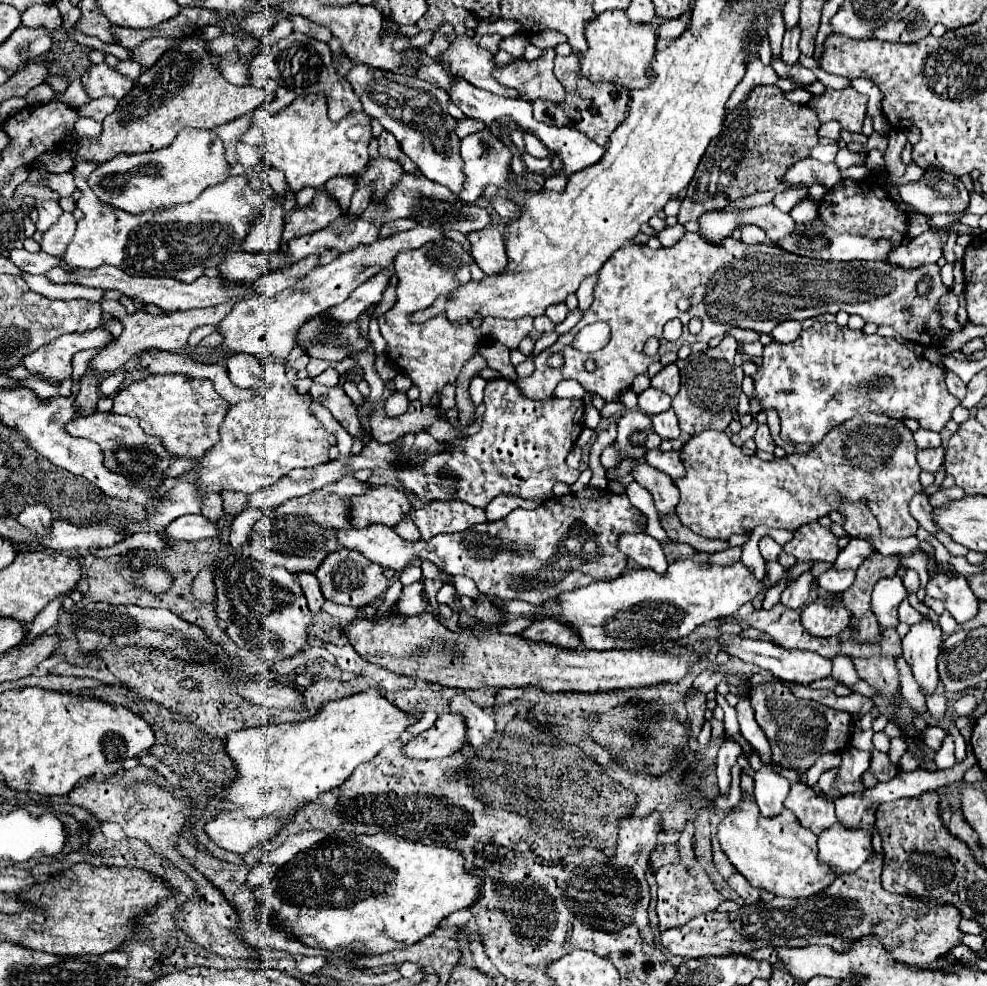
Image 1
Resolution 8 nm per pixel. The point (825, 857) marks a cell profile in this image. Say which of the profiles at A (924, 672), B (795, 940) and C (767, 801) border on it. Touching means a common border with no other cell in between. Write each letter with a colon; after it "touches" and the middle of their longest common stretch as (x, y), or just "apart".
A: apart
B: touches (859, 867)
C: apart

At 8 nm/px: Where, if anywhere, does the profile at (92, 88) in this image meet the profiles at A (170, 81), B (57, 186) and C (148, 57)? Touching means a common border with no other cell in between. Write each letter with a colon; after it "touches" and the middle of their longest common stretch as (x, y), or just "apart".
A: touches (129, 91)
B: apart
C: apart

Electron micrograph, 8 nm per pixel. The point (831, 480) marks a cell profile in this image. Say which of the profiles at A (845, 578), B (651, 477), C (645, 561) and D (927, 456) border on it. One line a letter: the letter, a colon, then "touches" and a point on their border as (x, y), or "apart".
A: apart
B: touches (677, 496)
C: apart
D: touches (917, 461)

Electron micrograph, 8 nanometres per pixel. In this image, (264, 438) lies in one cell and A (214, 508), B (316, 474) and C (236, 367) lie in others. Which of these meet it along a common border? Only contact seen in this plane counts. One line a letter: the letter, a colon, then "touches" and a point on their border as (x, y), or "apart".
A: touches (213, 492)
B: touches (286, 475)
C: touches (262, 378)

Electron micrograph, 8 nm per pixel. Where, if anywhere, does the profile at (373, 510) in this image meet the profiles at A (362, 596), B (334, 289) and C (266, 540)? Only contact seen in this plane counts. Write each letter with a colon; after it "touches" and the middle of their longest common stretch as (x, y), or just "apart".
A: apart
B: apart
C: touches (348, 503)

